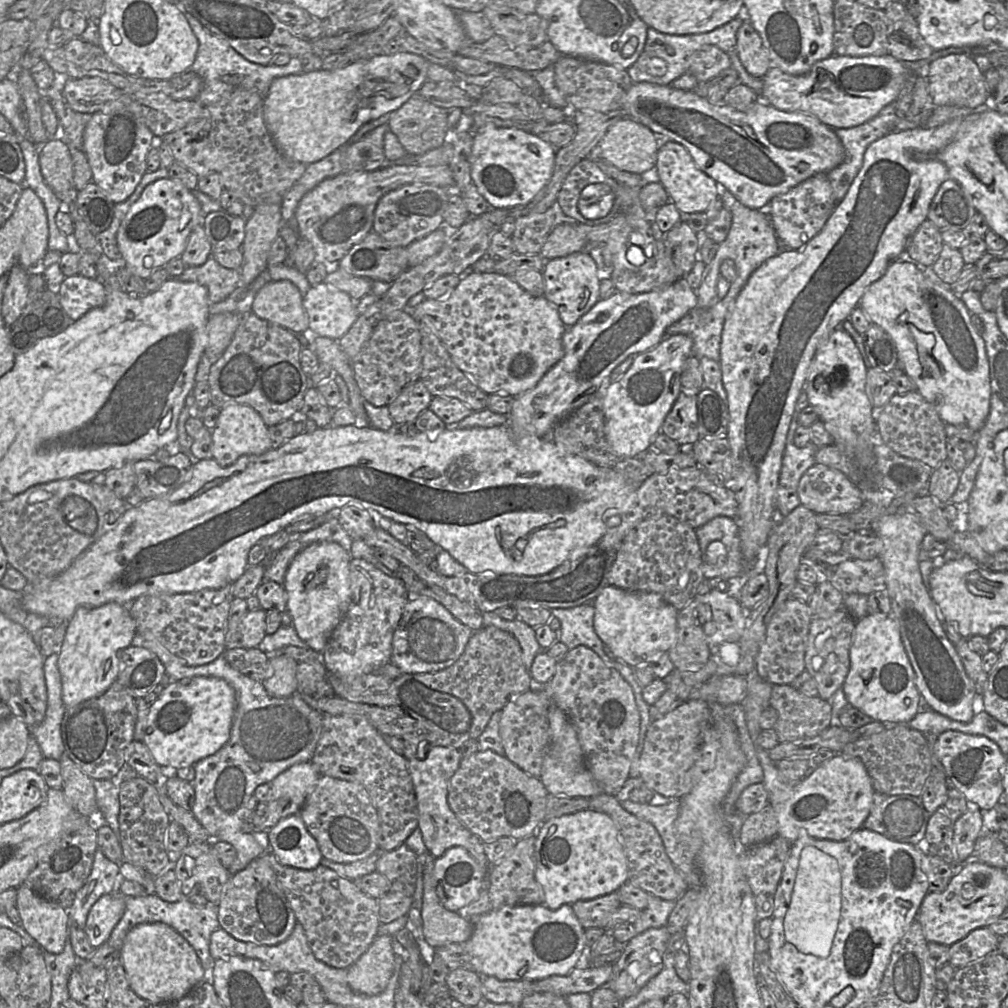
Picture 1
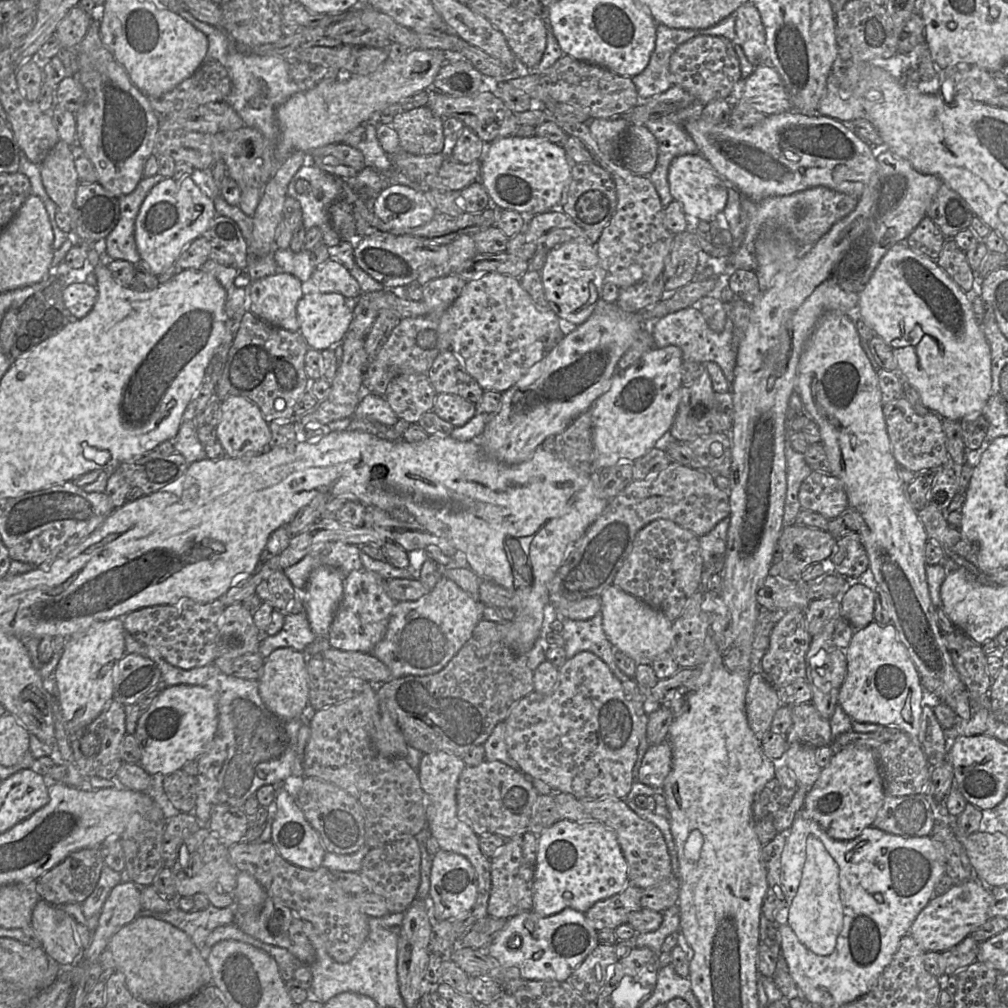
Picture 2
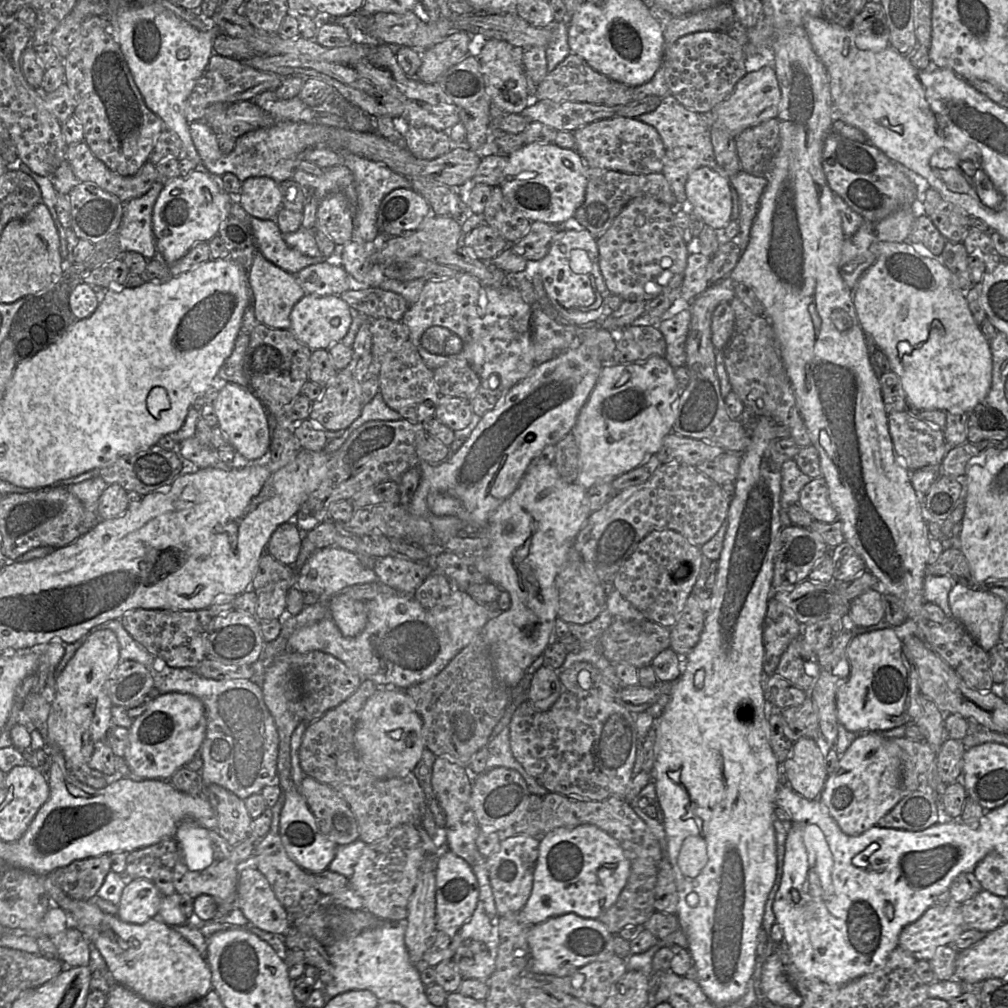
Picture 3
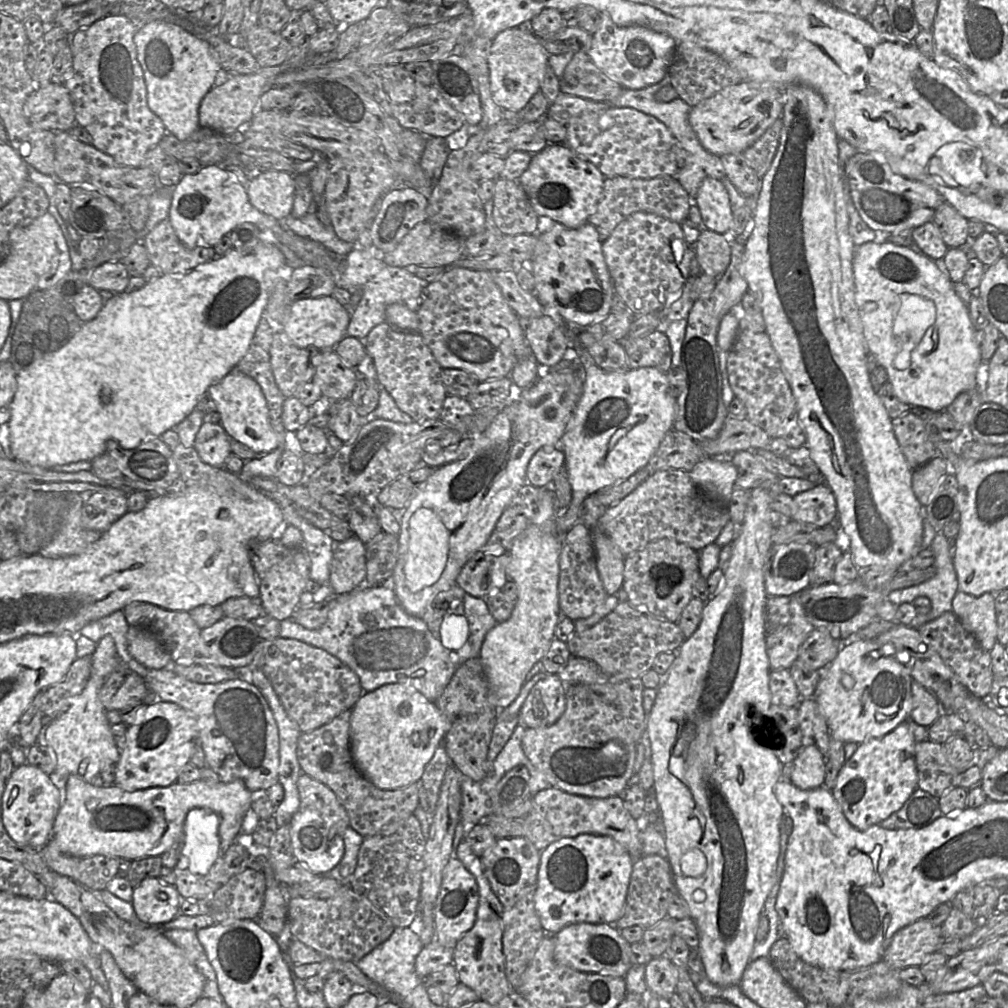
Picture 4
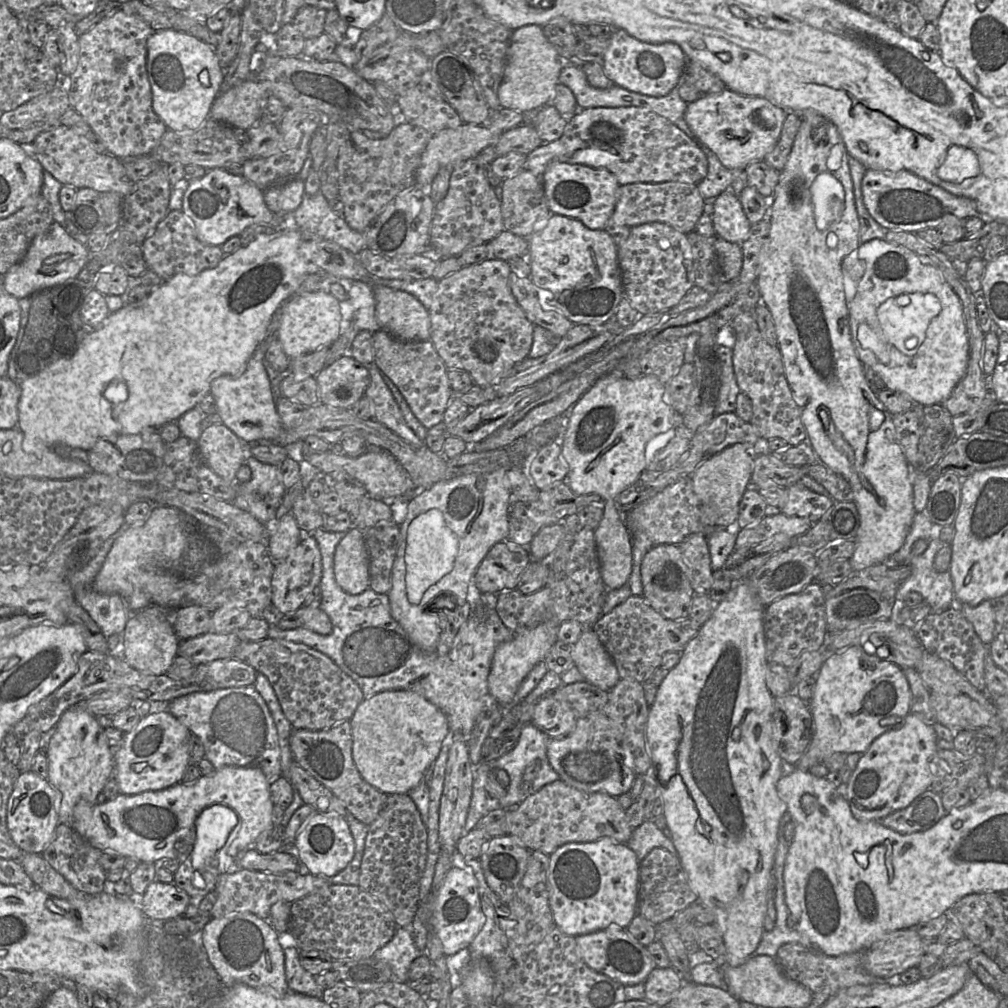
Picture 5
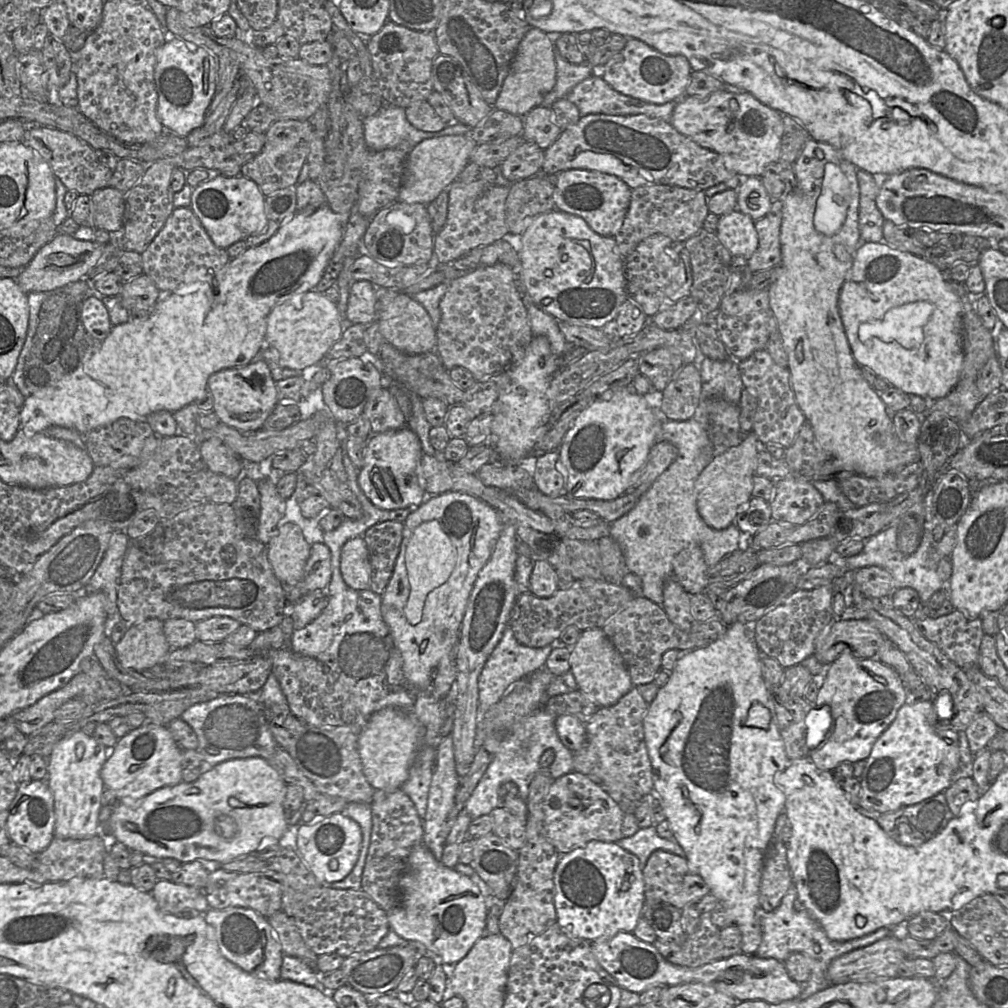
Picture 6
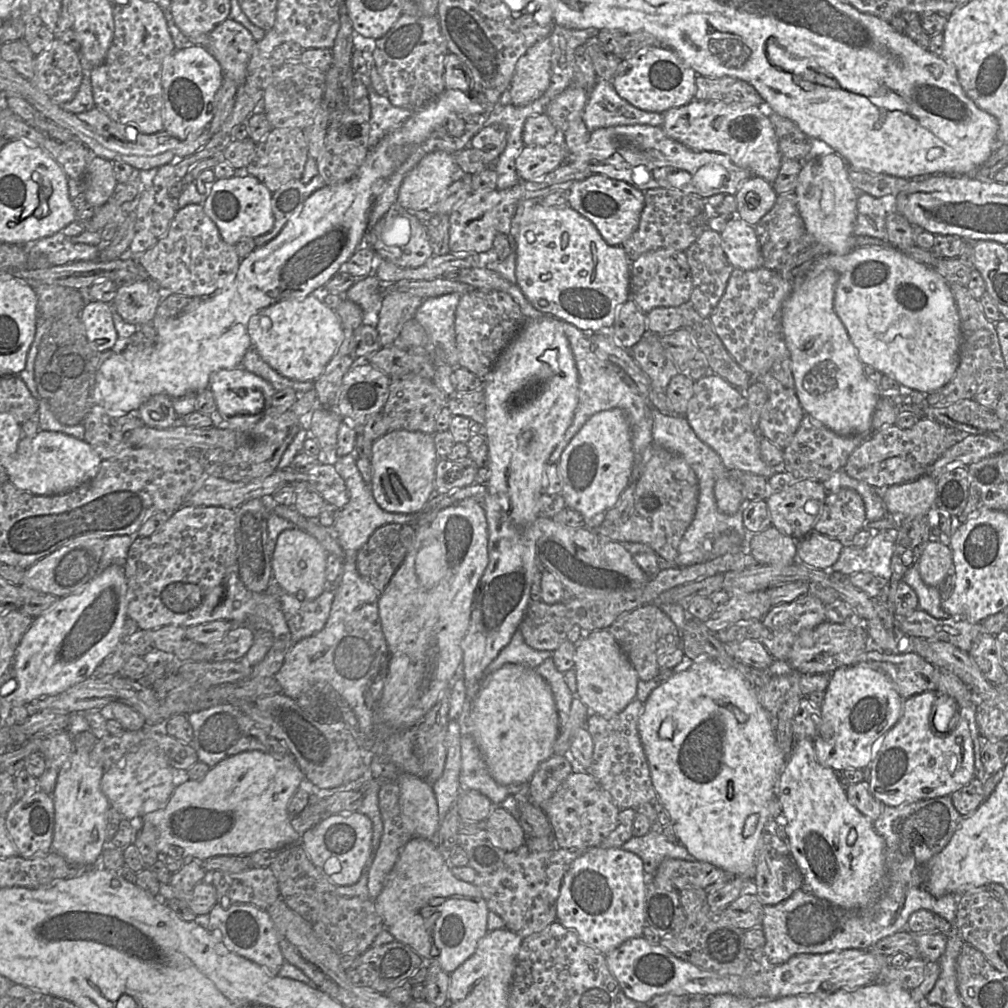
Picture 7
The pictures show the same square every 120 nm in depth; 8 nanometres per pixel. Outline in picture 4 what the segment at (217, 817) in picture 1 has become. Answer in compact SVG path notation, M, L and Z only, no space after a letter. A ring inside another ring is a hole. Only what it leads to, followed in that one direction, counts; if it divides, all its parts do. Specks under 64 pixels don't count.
M117 610L105 617L89 622L79 633L96 643L104 636L110 635L115 641L117 656L123 666L139 674L145 680L149 690L155 692L162 701L175 703L194 716L198 725L199 744L205 753L205 764L219 775L223 783L241 779L248 790L255 795L266 793L266 789L279 782L280 742L278 725L267 700L261 691L249 681L249 678L239 676L233 680L219 683L197 683L176 674L169 667L163 669L147 668L129 653L127 641L129 627L124 611Z

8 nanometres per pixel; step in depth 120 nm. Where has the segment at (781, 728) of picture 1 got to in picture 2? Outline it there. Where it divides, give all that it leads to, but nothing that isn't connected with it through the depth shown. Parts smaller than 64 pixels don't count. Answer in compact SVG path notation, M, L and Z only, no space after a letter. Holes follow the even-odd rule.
M810 702L791 706L792 726L785 735L787 745L808 744L815 748L832 742L829 720L823 718Z

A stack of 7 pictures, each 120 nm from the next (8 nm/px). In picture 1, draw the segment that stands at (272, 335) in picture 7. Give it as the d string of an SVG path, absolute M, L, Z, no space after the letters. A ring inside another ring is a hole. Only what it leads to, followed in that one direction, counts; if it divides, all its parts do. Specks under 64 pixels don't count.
M322 282L311 286L302 304L310 333L336 341L348 332L359 316L355 300L346 292Z

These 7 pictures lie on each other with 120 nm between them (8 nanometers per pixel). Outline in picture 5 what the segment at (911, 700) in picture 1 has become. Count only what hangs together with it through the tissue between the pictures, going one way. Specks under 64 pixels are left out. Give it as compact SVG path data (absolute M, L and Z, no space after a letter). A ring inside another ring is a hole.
M857 646L828 654L817 673L817 681L811 701L812 737L796 769L807 771L811 766L836 752L863 754L880 735L900 727L910 712L911 691L904 671L894 663L870 656Z

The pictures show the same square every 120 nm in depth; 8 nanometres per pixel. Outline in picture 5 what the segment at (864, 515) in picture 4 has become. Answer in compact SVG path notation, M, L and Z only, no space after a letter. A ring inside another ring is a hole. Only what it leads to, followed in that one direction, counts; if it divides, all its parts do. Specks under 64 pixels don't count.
M810 111L800 114L801 125L795 137L791 152L784 168L780 171L779 181L770 199L769 218L770 233L760 254L760 266L756 277L756 285L760 294L760 302L769 310L777 336L777 348L780 351L785 376L791 390L794 402L801 410L801 420L807 432L807 441L813 448L817 462L824 464L833 472L845 478L850 484L853 501L857 507L860 525L855 537L855 551L850 558L852 574L863 572L871 566L883 563L891 555L897 552L904 543L906 535L912 524L916 511L913 505L912 470L907 462L903 450L898 442L893 425L893 415L885 408L870 390L863 374L863 363L860 361L854 346L850 322L849 308L844 291L843 268L846 268L848 258L856 253L860 245L859 218L855 207L853 182L849 169L849 154L836 126L822 114ZM830 233L838 236L838 244L830 248L826 239Z

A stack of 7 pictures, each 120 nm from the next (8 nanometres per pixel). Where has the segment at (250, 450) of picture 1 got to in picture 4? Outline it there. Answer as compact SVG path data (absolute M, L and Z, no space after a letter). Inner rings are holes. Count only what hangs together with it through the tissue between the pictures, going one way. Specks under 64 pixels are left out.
M234 369L211 385L208 394L221 415L221 425L231 438L245 444L257 454L267 454L279 446L278 436L271 426L266 398L252 377Z

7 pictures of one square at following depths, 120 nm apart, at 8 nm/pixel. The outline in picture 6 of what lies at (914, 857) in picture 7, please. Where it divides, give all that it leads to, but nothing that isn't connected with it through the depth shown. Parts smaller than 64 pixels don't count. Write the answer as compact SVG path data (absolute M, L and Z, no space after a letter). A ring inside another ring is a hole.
M942 792L914 805L877 814L876 823L899 844L917 847L941 833L954 817ZM791 886L782 897L779 905L773 911L761 913L760 925L762 939L756 955L761 958L774 958L784 961L794 952L801 952L811 958L812 975L806 981L798 982L801 986L801 994L798 999L806 999L809 996L829 987L831 982L827 978L827 969L832 960L854 949L862 948L875 943L888 936L896 928L882 927L862 937L847 941L834 941L827 937L821 925L799 903L797 891Z

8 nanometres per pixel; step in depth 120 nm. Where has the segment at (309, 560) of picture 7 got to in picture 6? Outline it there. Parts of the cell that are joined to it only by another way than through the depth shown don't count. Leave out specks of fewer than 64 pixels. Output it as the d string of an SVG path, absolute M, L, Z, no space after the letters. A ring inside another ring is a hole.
M283 522L267 548L268 560L280 582L290 586L299 583L311 551L302 529L294 523Z

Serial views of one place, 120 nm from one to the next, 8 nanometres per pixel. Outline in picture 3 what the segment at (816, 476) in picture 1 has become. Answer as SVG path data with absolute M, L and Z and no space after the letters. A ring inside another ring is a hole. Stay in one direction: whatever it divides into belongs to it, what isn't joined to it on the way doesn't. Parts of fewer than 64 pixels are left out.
M824 478L811 479L799 493L798 504L815 521L833 523L838 520L838 513L829 500L829 491Z

